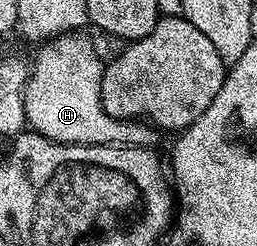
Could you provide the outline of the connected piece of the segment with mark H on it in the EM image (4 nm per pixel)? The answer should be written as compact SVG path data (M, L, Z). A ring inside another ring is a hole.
M84 33L59 35L39 48L36 63L31 64L28 83L24 86L24 117L27 126L53 139L55 143L107 147L155 148L162 138L161 132L147 121L115 119L102 109L100 86L105 64L100 63L96 47Z

